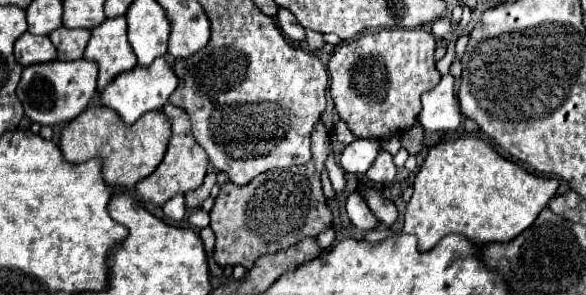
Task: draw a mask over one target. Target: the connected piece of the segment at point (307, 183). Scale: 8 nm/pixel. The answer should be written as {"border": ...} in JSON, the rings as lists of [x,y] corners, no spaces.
{"border":[[[319,119],[311,137],[313,157],[307,165],[261,173],[243,187],[233,185],[231,181],[221,185],[211,209],[211,229],[217,237],[213,255],[221,267],[243,265],[245,269],[251,269],[257,257],[283,251],[299,243],[303,237],[317,237],[327,225],[333,223],[319,179],[321,171],[325,169],[329,145],[329,133],[325,123]]]}

